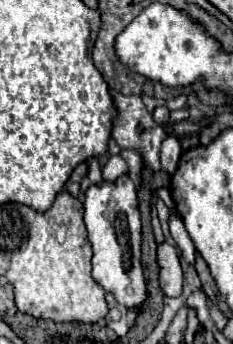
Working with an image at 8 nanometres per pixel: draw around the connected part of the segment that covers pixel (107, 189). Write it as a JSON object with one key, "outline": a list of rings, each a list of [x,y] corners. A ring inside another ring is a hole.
{"outline":[[[128,175],[118,177],[114,183],[102,183],[102,185],[90,185],[84,199],[84,223],[88,229],[88,239],[92,243],[92,277],[98,285],[102,285],[108,293],[116,297],[116,301],[128,309],[140,309],[146,301],[146,279],[144,269],[140,263],[142,255],[142,223],[140,223],[140,211],[138,211],[138,197],[136,197],[136,185]]]}

